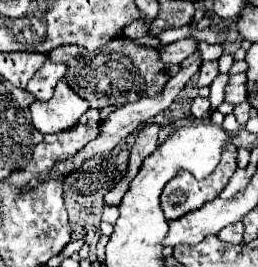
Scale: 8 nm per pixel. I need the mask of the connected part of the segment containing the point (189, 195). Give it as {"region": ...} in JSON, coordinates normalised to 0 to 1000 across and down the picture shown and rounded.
{"region":[[[888,543],[864,566],[841,633],[810,663],[764,678],[725,640],[678,655],[624,723],[624,775],[640,790],[640,820],[647,828],[694,820],[709,813],[709,798],[771,783],[802,753],[833,745],[872,708],[911,633],[919,633],[919,558],[911,543]]]}

